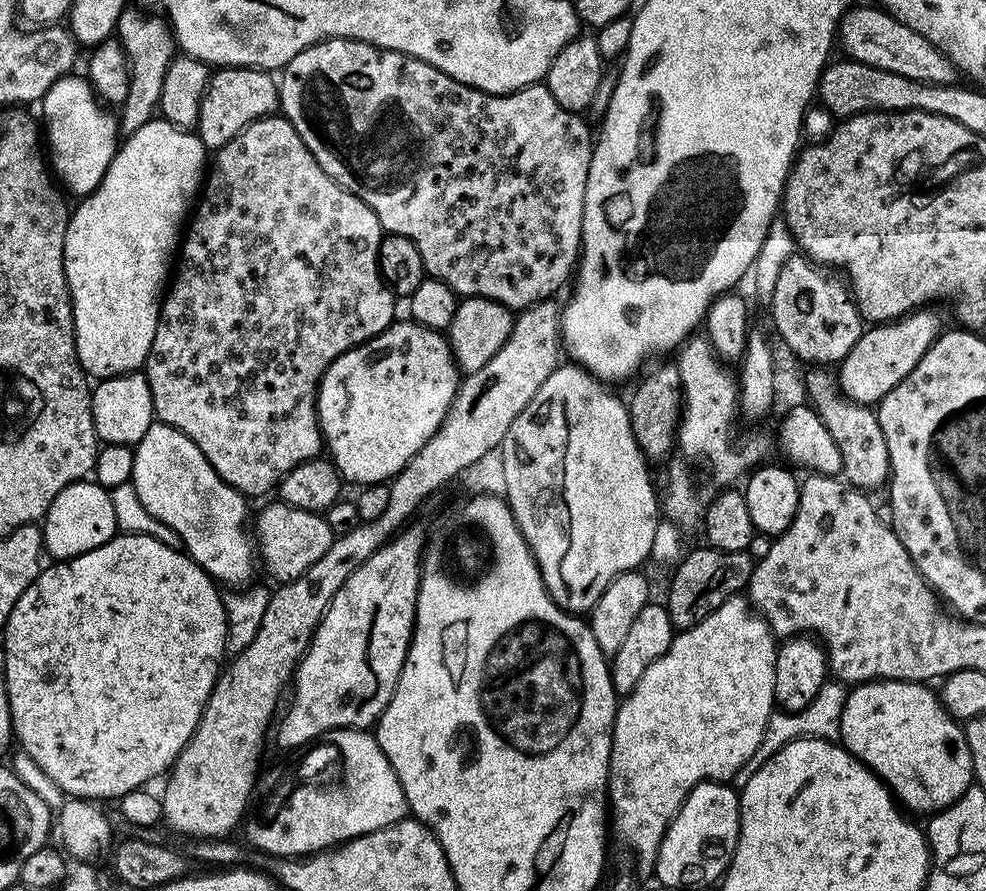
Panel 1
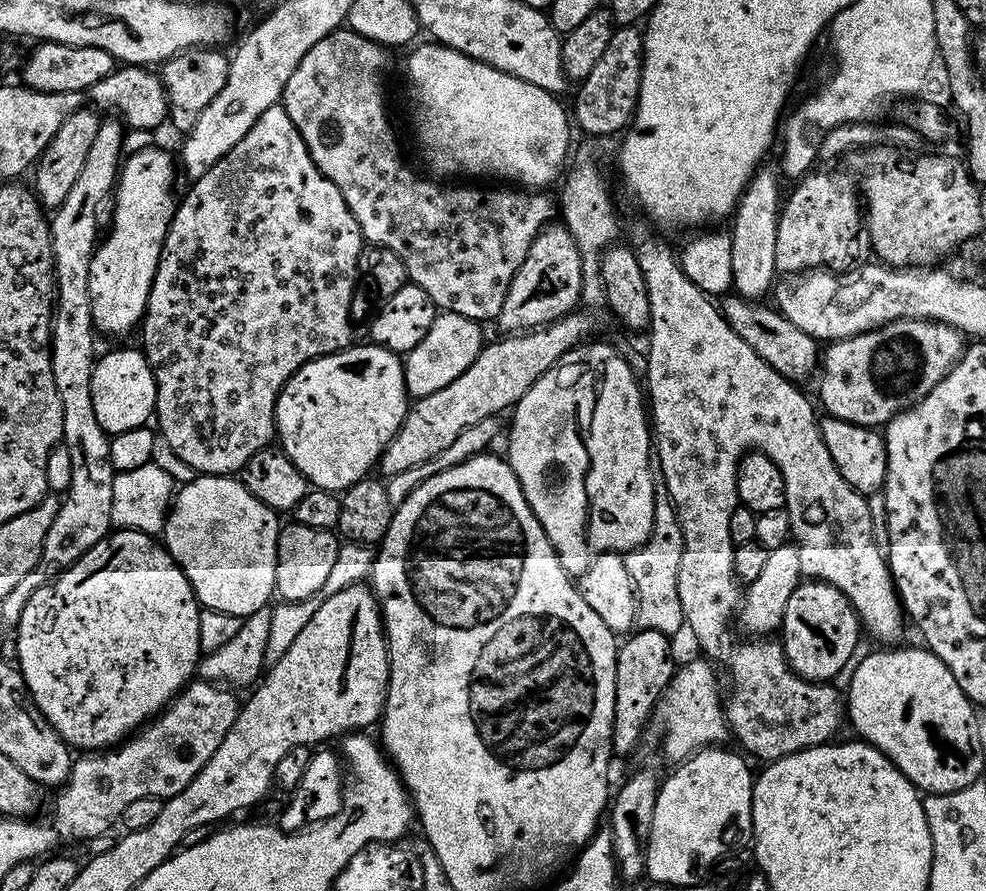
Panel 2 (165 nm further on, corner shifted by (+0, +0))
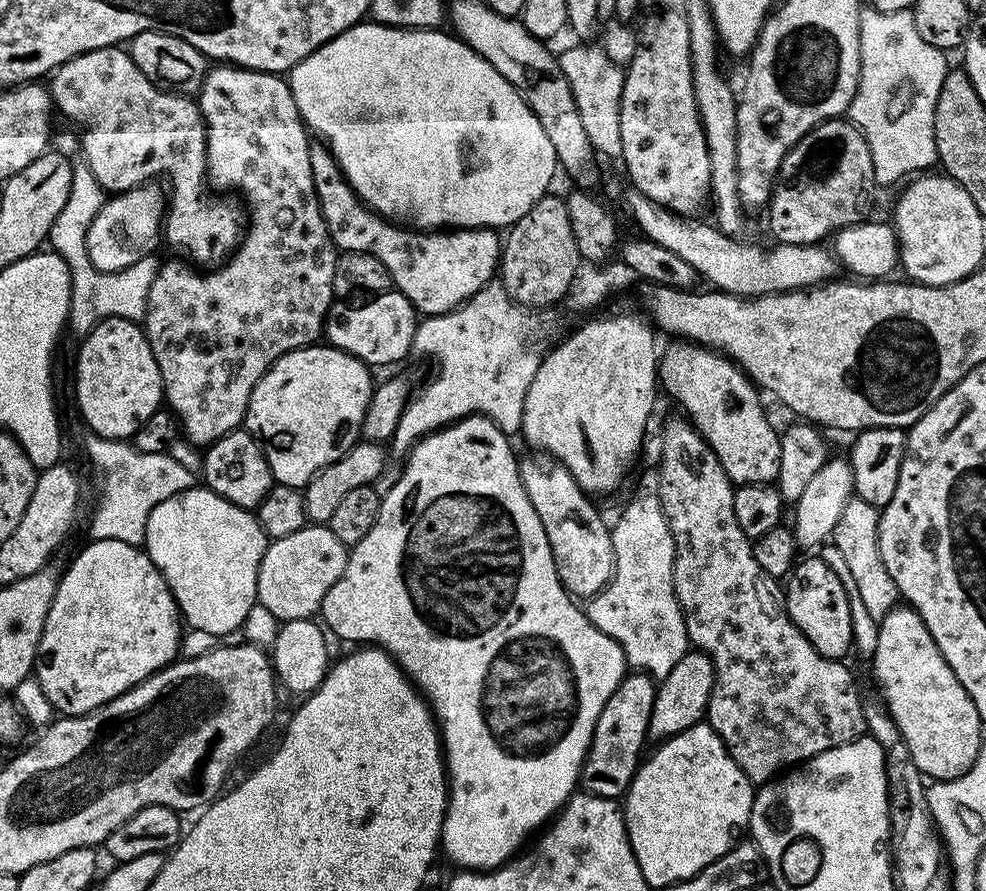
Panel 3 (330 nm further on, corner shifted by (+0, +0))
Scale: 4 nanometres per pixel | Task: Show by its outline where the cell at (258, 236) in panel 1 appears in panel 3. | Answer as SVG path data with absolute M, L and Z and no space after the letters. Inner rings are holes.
M212 66L204 75L204 81L198 93L198 107L200 115L204 118L204 127L208 134L208 166L206 180L209 185L217 188L217 193L232 194L228 192L241 192L244 195L243 207L246 209L246 231L242 239L236 245L235 252L219 265L215 270L208 270L203 276L203 271L181 262L179 259L168 260L164 265L156 268L156 277L150 286L150 294L146 302L142 327L145 336L148 337L148 345L154 354L154 362L158 362L158 370L162 374L162 386L164 387L164 400L173 416L180 422L180 430L183 439L188 439L192 444L207 446L222 438L228 432L241 427L245 423L248 414L248 403L254 386L282 358L282 354L290 354L299 348L309 347L321 339L324 322L328 318L334 297L334 266L338 249L333 244L330 234L326 230L326 222L322 218L322 210L318 202L318 194L314 186L314 174L310 166L310 154L312 148L310 133L304 126L304 120L300 117L298 106L294 102L292 85L283 75L274 72L255 72L253 68L237 68L235 66Z

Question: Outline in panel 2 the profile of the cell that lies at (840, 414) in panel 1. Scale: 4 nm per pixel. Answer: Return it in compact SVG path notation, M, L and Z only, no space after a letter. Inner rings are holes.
M728 294L719 301L720 313L726 318L728 325L758 353L778 374L782 374L788 380L801 382L808 375L815 373L818 368L818 361L822 356L821 345L806 330L798 330L794 322L790 322L785 316L781 316L775 307L767 308L764 302L748 300L739 294Z

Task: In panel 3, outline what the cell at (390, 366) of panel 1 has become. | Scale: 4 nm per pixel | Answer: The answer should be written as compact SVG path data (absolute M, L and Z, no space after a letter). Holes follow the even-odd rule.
M317 342L309 347L294 350L290 354L282 354L282 358L278 358L278 362L274 362L274 366L270 366L270 370L266 370L266 374L262 374L262 378L256 383L254 390L250 394L246 427L248 433L264 448L266 462L270 462L270 470L272 471L272 478L275 483L285 484L291 488L303 489L315 478L317 472L322 471L323 468L330 466L334 462L338 462L338 458L342 458L342 454L346 454L358 443L361 439L360 427L364 421L364 415L374 391L372 376L368 372L371 372L369 365L364 364L358 358L354 358L337 348L325 346L323 343Z

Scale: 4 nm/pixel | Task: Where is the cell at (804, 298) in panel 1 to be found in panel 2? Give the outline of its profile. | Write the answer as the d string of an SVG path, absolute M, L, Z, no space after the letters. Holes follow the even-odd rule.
M840 172L807 173L795 185L792 193L780 205L778 218L778 239L774 242L774 262L780 274L799 274L813 270L830 272L851 272L861 264L869 263L873 255L872 239L868 233L865 213L862 211L862 200L858 195L857 185L851 175L843 176Z

